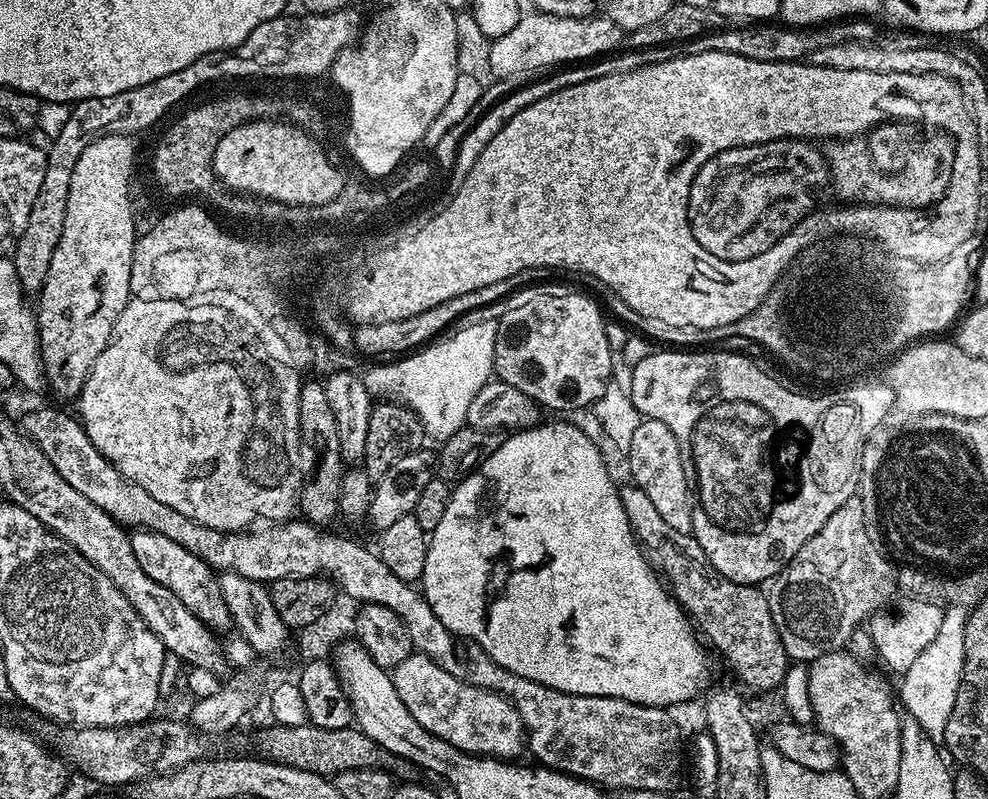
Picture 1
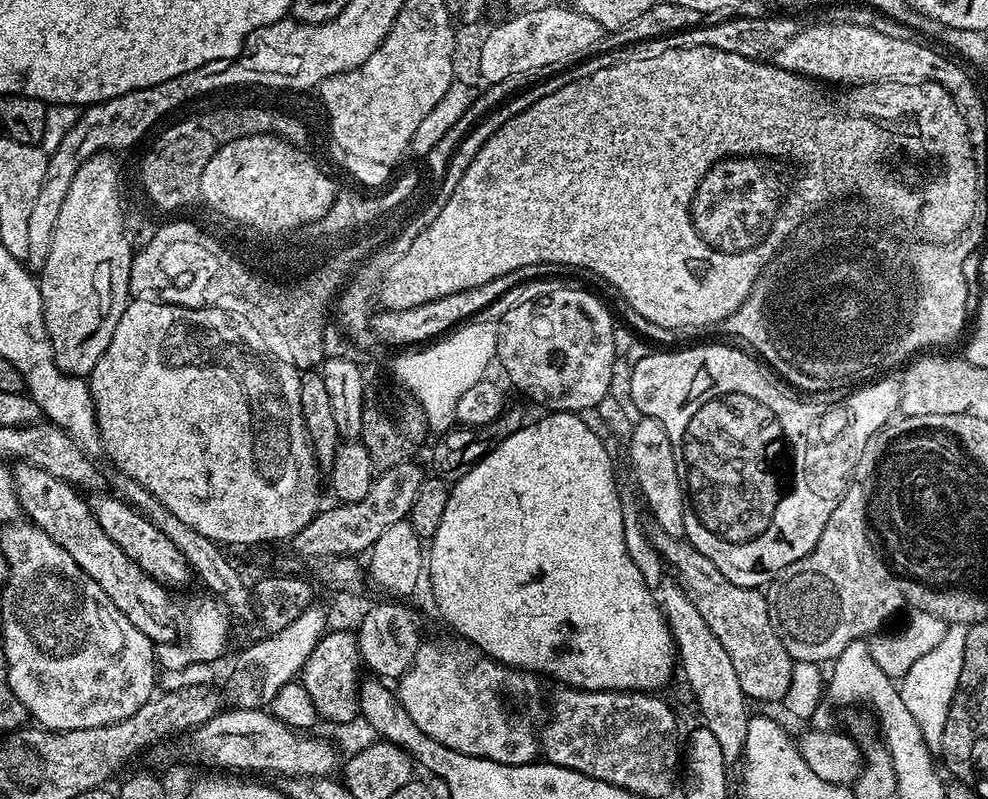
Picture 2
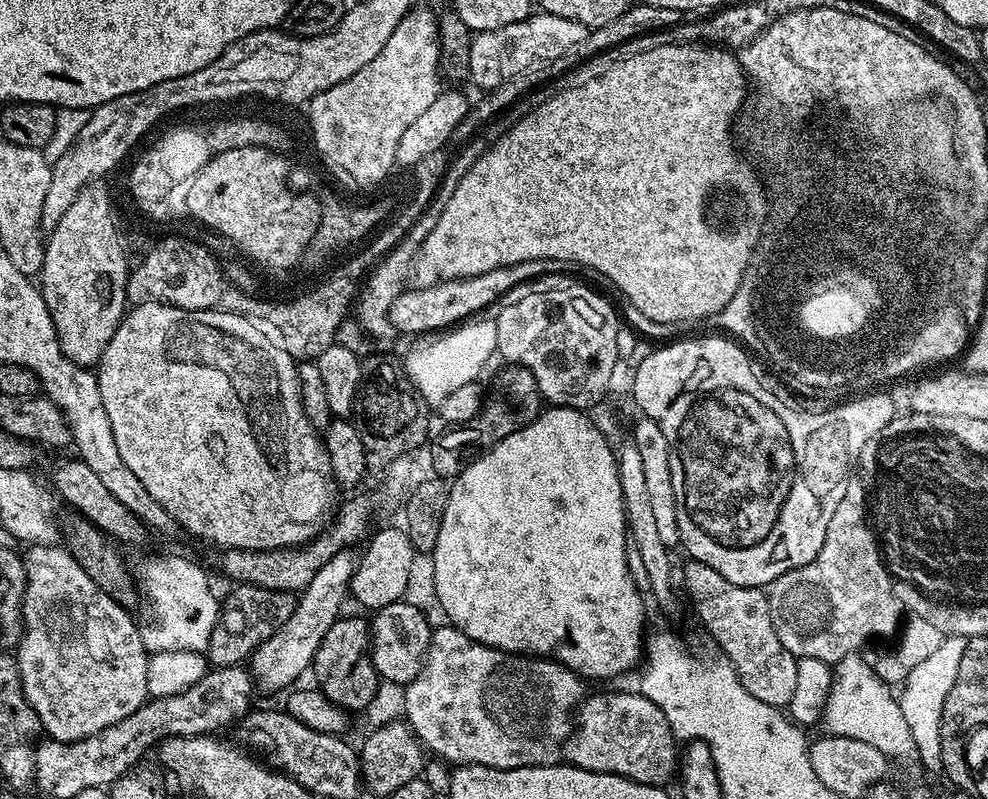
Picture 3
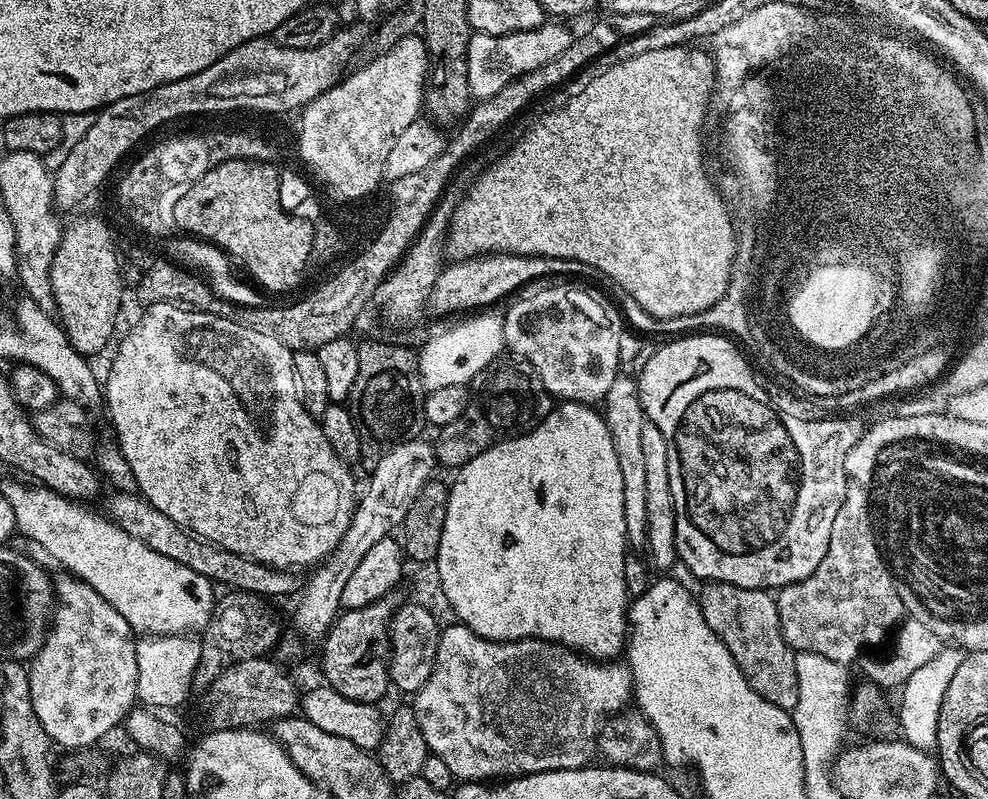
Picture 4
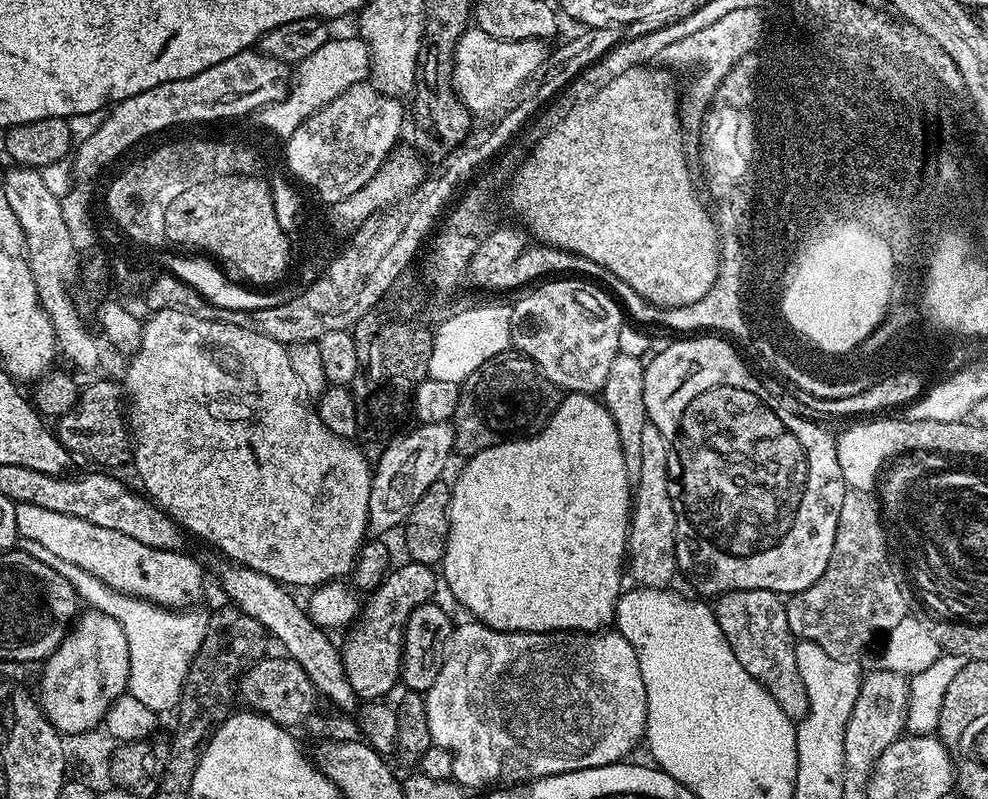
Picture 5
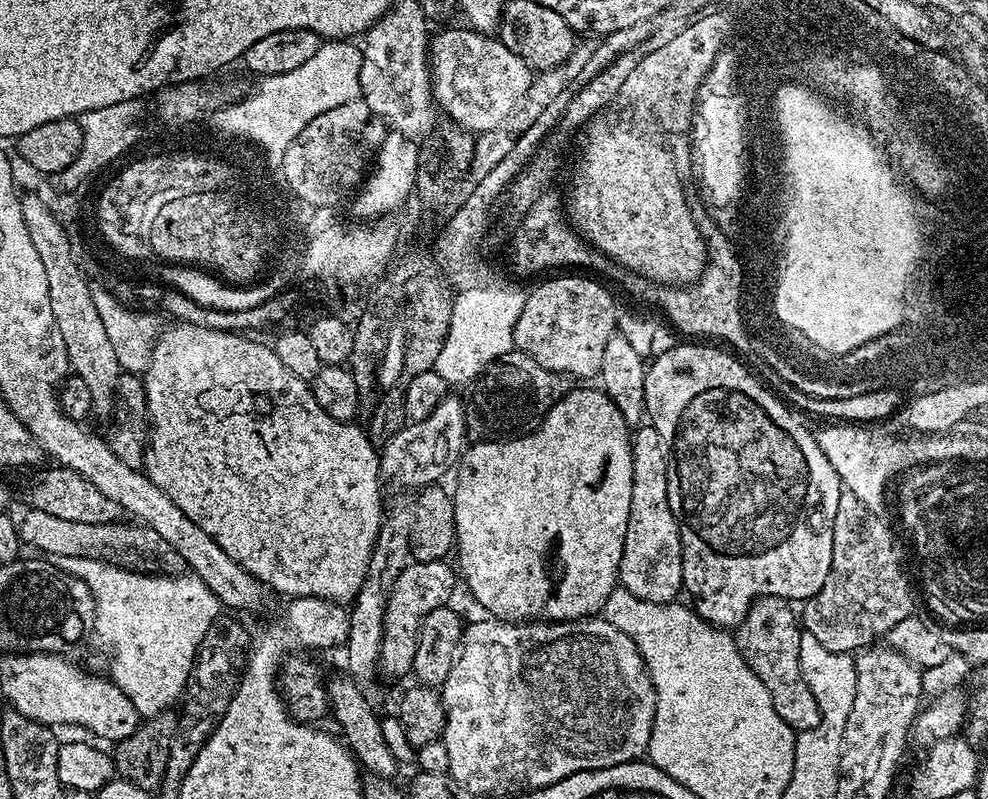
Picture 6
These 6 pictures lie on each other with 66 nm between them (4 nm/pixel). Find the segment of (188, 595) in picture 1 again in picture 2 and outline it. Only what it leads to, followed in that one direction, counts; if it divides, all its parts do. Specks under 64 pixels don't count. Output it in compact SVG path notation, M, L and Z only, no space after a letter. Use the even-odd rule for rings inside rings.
M96 490L87 497L89 508L107 537L126 554L130 562L136 562L142 571L164 588L175 590L174 588L182 587L188 576L190 580L188 560L182 550L178 550L178 546L174 546L174 542L170 542L170 538L166 538L166 534L162 534L162 530L158 530L154 522L147 520L127 500L111 495L107 496L104 490Z

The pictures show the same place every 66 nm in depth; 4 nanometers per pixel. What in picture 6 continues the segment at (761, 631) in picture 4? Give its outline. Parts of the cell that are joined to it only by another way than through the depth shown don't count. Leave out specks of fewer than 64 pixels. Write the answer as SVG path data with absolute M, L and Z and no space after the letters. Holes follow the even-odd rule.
M762 596L759 600L753 600L744 621L734 629L734 639L746 666L750 666L750 670L762 678L766 690L770 690L778 718L782 718L786 726L799 734L818 726L820 707L814 694L810 694L810 686L806 686L806 678L802 678L802 666L798 666L798 642L802 628L792 608L789 601L777 596Z

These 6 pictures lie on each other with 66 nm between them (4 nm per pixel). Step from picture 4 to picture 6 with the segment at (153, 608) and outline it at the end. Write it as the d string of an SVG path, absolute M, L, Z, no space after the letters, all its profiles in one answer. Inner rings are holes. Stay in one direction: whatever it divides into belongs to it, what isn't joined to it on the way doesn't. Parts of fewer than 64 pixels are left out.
M29 507L27 511L28 513L26 513L25 516L22 518L19 517L18 520L20 543L21 545L27 547L29 544L30 547L37 548L37 550L40 551L37 553L47 554L49 557L57 556L58 554L66 554L67 556L89 556L90 558L94 558L95 560L107 560L109 562L132 562L128 560L156 560L160 556L161 538L159 534L151 530L145 531L143 527L135 526L136 528L131 528L130 525L124 524L125 522L117 522L115 524L87 524L86 522L66 522L66 518L54 518L54 514L46 514L46 510L38 510L37 508Z

